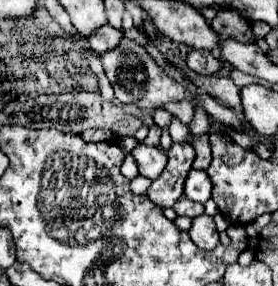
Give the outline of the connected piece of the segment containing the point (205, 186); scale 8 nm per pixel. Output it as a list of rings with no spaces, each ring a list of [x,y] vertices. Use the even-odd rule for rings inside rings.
[[[191,169],[187,179],[185,179],[185,195],[191,201],[197,203],[207,203],[211,199],[211,179],[203,169]]]

